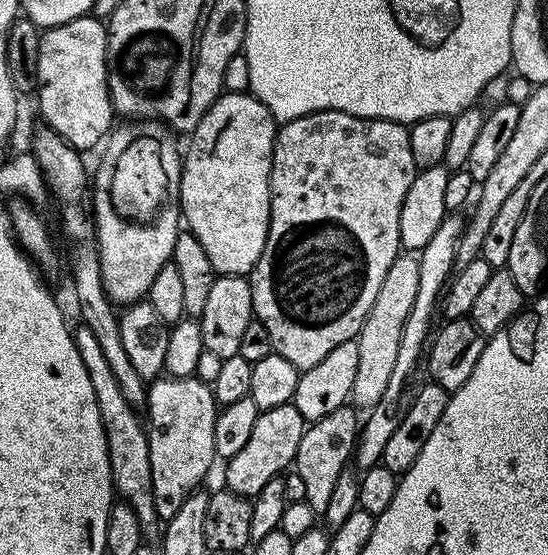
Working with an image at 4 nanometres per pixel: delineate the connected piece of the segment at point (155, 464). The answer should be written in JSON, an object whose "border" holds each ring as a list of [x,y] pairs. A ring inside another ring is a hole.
{"border":[[[168,376],[156,379],[147,392],[147,441],[151,463],[151,493],[155,515],[166,522],[181,510],[181,502],[200,487],[211,463],[217,460],[213,430],[217,405],[212,385],[195,376]]]}

